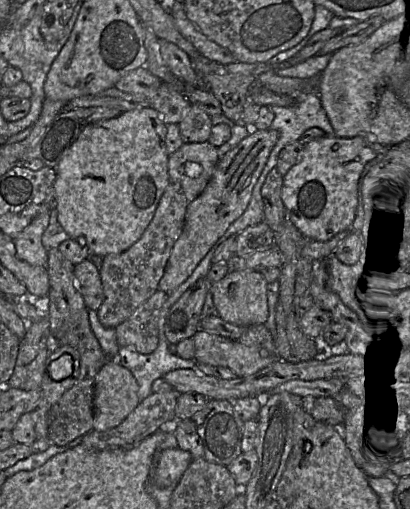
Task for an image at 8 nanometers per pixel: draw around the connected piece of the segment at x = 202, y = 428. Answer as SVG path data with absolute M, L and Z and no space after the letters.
M208 399L205 407L191 418L196 423L197 432L204 449L204 459L227 467L241 453L243 424L234 413L233 401Z

